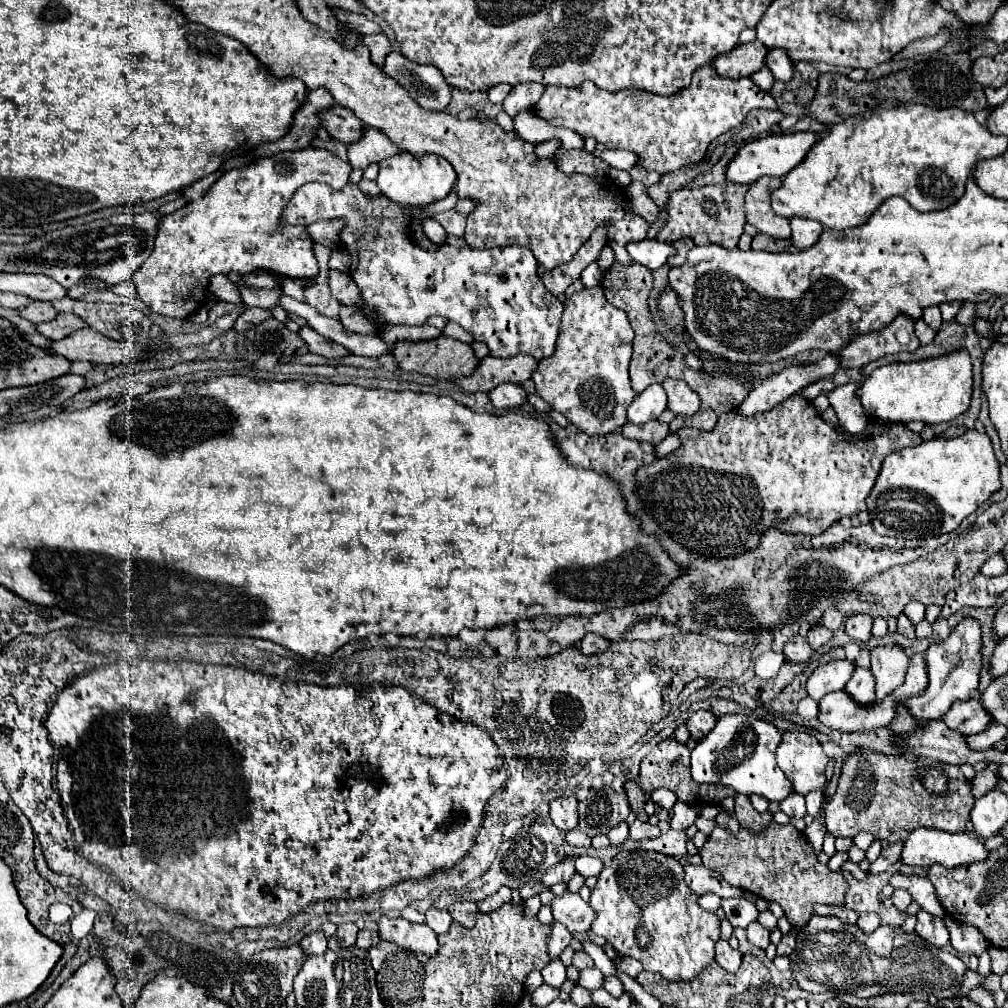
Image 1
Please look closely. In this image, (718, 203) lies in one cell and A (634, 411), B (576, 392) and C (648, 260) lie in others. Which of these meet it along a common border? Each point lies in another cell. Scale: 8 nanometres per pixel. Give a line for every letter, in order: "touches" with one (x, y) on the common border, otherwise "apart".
A: apart
B: apart
C: touches (663, 241)

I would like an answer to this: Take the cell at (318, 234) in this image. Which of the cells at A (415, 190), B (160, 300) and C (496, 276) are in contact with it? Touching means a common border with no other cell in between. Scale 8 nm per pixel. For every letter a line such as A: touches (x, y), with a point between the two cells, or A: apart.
A: apart
B: touches (309, 234)
C: touches (332, 220)

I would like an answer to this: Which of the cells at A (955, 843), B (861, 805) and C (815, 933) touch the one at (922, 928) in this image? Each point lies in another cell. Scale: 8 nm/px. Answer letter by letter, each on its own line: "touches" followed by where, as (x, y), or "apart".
A: apart
B: apart
C: touches (927, 941)

